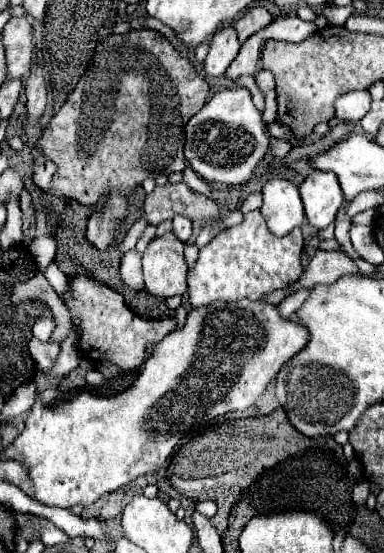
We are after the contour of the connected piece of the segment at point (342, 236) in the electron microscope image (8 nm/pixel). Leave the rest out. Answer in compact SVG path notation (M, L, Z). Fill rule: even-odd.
M344 202L342 210L338 212L338 218L336 218L336 240L338 240L338 244L342 246L342 250L346 250L348 254L352 254L352 252L354 252L354 248L352 248L352 244L350 244L350 238L348 238L350 222L348 222L348 220L346 220L346 216L344 216L346 204L348 204L348 202Z

